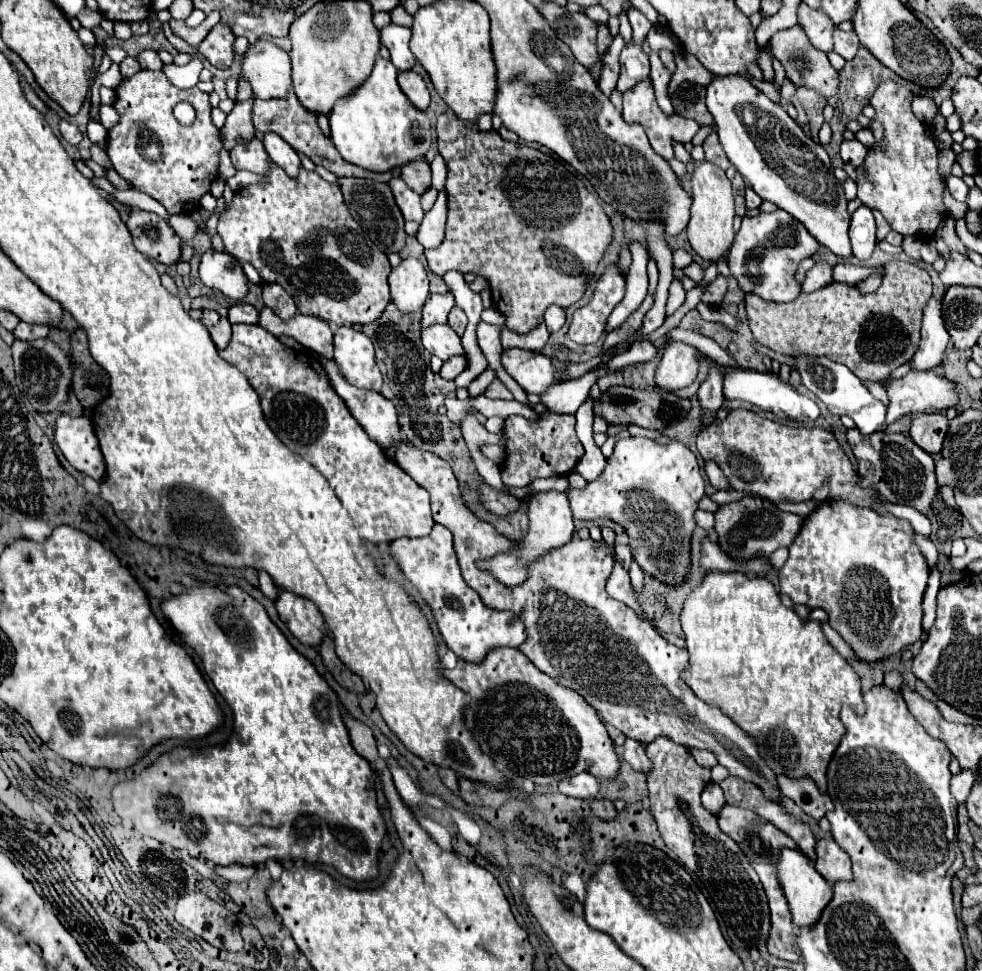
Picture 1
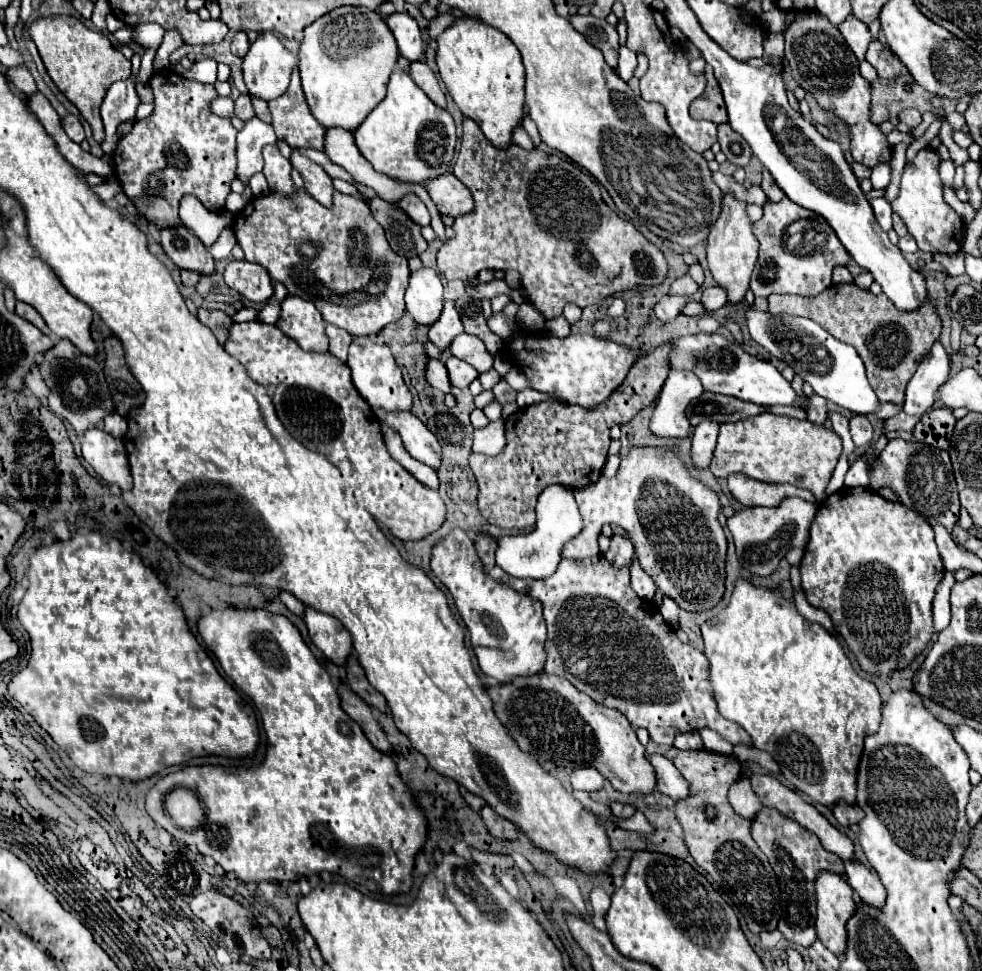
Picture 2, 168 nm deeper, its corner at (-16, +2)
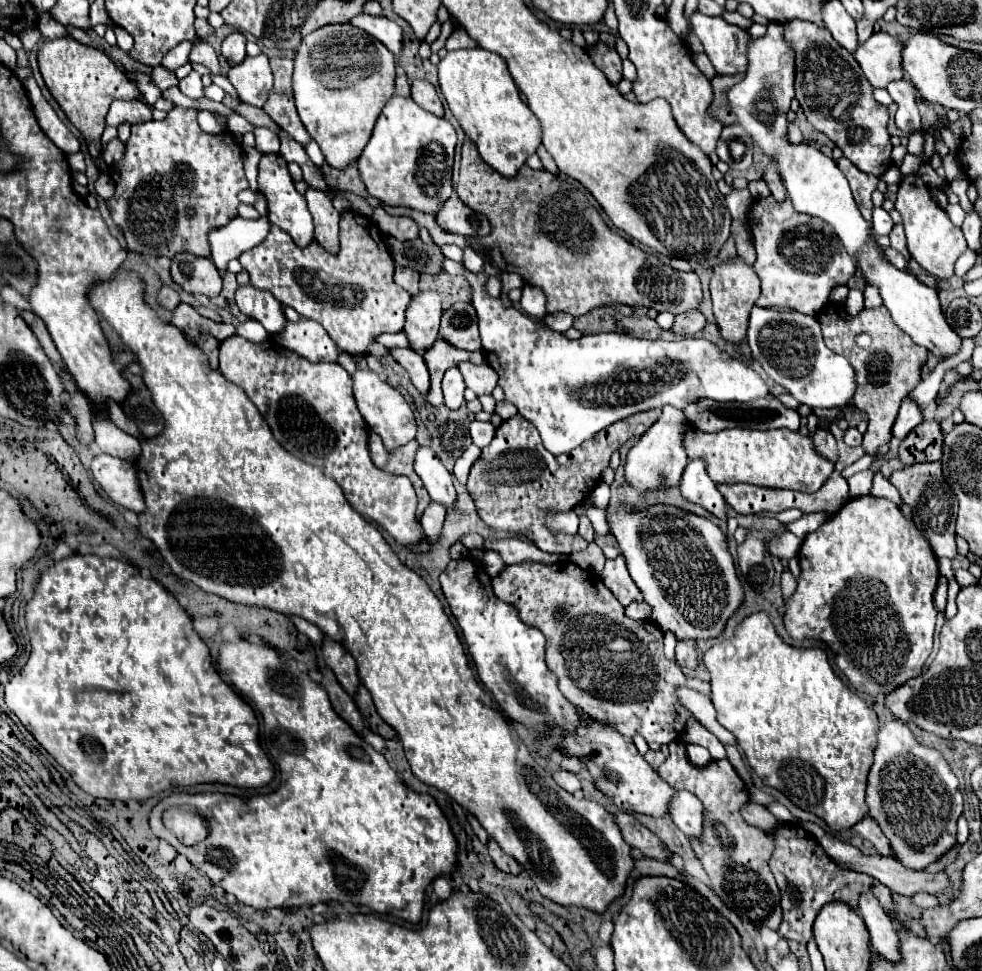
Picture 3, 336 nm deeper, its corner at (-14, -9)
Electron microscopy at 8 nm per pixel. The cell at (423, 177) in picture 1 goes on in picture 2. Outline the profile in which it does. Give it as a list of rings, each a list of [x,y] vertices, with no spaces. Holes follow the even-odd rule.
[[[444,174],[440,178],[434,178],[432,182],[426,184],[426,190],[434,200],[436,208],[450,218],[458,218],[474,210],[472,194],[466,190],[462,182],[458,182],[454,174]]]

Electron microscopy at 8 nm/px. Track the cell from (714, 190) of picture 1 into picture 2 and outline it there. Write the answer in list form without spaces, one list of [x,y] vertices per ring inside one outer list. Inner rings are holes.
[[[724,194],[724,212],[716,220],[716,224],[712,226],[712,234],[708,236],[708,268],[716,284],[726,290],[730,304],[738,304],[744,300],[756,260],[758,242],[752,234],[752,222],[746,216],[746,204],[734,200],[730,194]]]

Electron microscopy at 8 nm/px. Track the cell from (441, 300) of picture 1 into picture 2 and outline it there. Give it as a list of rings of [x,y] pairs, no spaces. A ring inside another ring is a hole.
[[[446,302],[442,316],[438,318],[436,324],[430,326],[428,338],[430,338],[430,342],[434,342],[440,348],[440,352],[448,352],[448,346],[452,344],[452,340],[462,332],[464,332],[464,328],[462,328],[460,316],[454,308],[454,302]]]

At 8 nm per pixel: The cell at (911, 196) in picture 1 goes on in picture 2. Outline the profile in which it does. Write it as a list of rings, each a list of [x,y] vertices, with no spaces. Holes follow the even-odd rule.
[[[922,148],[914,162],[906,166],[900,186],[900,196],[892,202],[892,210],[904,220],[908,232],[918,242],[918,248],[928,254],[956,254],[962,246],[964,222],[962,218],[944,202],[942,198],[942,180],[938,174],[940,158],[936,150]]]

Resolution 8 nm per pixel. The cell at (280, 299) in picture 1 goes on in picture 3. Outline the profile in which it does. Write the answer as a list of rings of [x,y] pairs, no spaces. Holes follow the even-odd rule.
[[[300,319],[296,323],[286,323],[282,333],[274,335],[274,341],[300,357],[308,359],[310,363],[320,363],[320,361],[336,361],[340,349],[336,343],[330,339],[326,329],[310,319]]]

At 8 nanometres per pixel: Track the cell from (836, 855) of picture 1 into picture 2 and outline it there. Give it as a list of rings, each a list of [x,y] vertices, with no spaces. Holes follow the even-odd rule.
[[[846,862],[846,880],[856,892],[856,896],[874,908],[882,908],[886,902],[886,890],[878,878],[878,874],[870,872],[860,862]]]

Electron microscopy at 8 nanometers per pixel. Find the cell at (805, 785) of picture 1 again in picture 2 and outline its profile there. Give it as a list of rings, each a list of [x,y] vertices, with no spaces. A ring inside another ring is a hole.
[[[836,804],[832,808],[836,820],[842,824],[842,826],[852,826],[852,824],[858,824],[862,818],[864,818],[864,810],[860,806],[848,806],[848,804]]]

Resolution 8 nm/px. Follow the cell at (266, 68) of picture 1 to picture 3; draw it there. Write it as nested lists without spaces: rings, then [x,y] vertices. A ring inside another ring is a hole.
[[[264,53],[256,57],[246,57],[242,65],[234,65],[226,77],[236,87],[240,99],[254,107],[264,107],[270,89],[274,87],[270,59]]]

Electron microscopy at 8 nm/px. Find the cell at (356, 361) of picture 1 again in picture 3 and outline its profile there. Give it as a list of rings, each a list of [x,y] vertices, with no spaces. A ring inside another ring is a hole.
[[[356,369],[352,375],[352,381],[354,381],[354,397],[358,403],[358,409],[366,419],[366,423],[370,425],[370,429],[382,437],[386,449],[402,447],[416,437],[414,413],[398,389],[394,389],[388,381],[384,381],[378,373],[370,369]]]

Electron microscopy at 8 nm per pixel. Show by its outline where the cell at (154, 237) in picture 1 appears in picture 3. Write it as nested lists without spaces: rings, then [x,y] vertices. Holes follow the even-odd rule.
[[[180,253],[172,257],[172,279],[188,293],[200,293],[216,297],[222,289],[220,271],[208,257],[194,257],[192,253]]]

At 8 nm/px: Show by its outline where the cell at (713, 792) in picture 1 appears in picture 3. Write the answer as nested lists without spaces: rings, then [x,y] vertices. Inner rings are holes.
[[[748,801],[746,805],[742,805],[740,813],[742,813],[742,819],[748,825],[758,827],[758,829],[762,829],[766,833],[772,833],[774,831],[774,825],[778,825],[778,819],[766,807],[760,807],[760,805],[752,803],[752,801]]]

